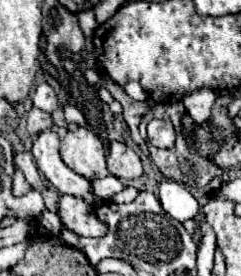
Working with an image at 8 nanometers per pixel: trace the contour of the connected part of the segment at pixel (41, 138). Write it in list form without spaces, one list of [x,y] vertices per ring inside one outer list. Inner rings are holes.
[[[46,130],[46,132],[40,132],[36,136],[34,146],[32,146],[32,154],[34,154],[34,160],[40,168],[40,172],[46,176],[46,180],[60,194],[80,196],[92,208],[96,208],[100,204],[100,198],[96,198],[92,194],[90,182],[64,164],[64,160],[58,154],[58,148],[60,148],[60,138],[54,130]]]

